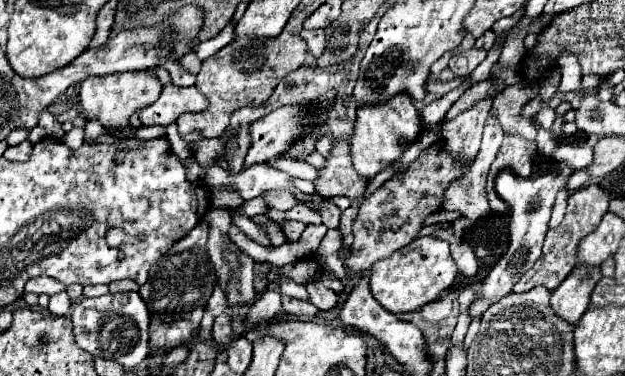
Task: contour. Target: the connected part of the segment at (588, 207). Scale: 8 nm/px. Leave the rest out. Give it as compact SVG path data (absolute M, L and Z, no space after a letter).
M587 185L579 191L575 191L573 195L569 195L569 203L567 203L567 213L561 221L561 225L557 229L549 229L547 231L547 237L545 237L545 245L543 245L543 255L541 259L535 263L535 267L531 267L519 281L517 285L513 287L515 293L519 291L529 291L531 287L537 287L537 285L543 285L547 287L549 291L553 291L555 287L559 287L563 283L563 279L573 271L575 267L575 249L577 249L577 243L589 235L593 229L597 229L597 225L601 223L603 215L607 213L607 207L609 207L609 197L607 193L599 187L599 185Z

